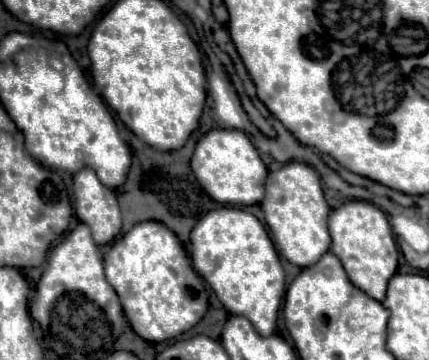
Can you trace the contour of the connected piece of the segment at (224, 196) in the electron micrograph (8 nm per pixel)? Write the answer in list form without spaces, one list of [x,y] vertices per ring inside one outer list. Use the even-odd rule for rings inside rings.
[[[218,128],[202,136],[192,154],[190,168],[196,174],[200,186],[204,186],[204,190],[208,192],[208,196],[220,204],[252,206],[252,204],[260,204],[264,198],[264,180],[268,170],[260,160],[250,138],[240,130]]]

